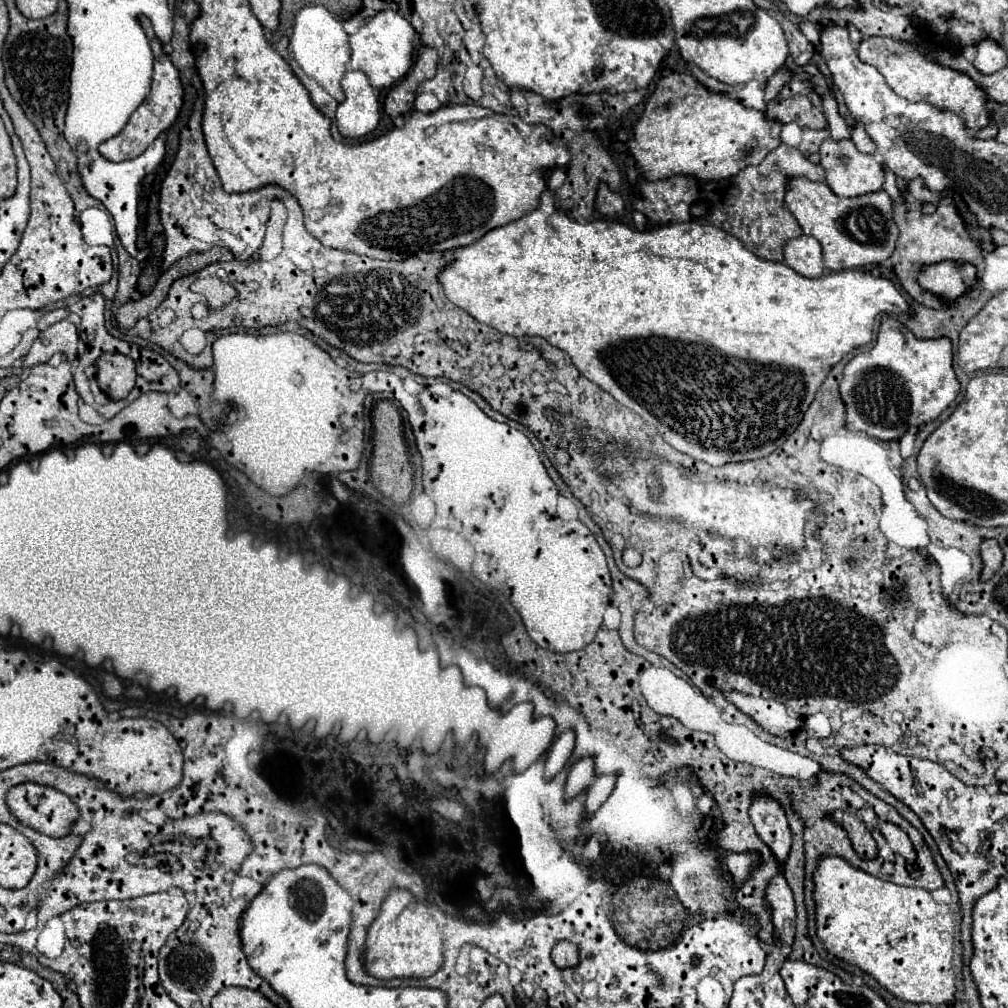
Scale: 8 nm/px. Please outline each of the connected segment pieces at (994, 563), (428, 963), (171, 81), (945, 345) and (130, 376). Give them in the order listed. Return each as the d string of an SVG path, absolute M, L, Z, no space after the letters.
M985 540L981 544L981 558L983 558L983 564L985 564L981 580L989 580L1003 562L1003 550L999 548L999 544L995 540Z
M391 890L379 916L371 922L365 938L363 968L367 974L383 980L391 978L427 978L443 964L441 934L429 916L425 904L417 902L407 890Z
M141 16L139 22L141 22L141 26L143 26L143 30L145 30L145 34L147 34L147 38L149 38L149 42L151 42L153 54L155 54L153 84L151 84L151 92L149 92L149 96L145 98L145 102L131 114L127 126L125 126L117 136L109 138L107 142L103 142L103 144L99 146L99 152L101 152L107 160L111 160L111 162L129 160L129 158L135 158L135 156L143 154L143 152L147 150L147 146L149 146L163 130L167 130L167 128L175 122L175 118L177 118L177 114L179 114L179 110L181 110L181 104L183 104L183 86L181 86L181 80L179 80L179 70L173 66L173 62L169 60L169 56L163 52L163 44L157 40L157 36L155 36L155 32L153 32L153 28L151 28L149 18Z
M885 316L873 350L857 354L843 370L841 398L847 406L847 428L867 432L879 440L899 440L909 426L921 426L935 420L957 396L959 382L953 372L953 350L949 338L917 340L903 324Z
M105 352L97 358L95 368L97 368L99 388L111 400L125 398L131 392L131 388L135 386L137 372L135 372L135 362L129 356Z

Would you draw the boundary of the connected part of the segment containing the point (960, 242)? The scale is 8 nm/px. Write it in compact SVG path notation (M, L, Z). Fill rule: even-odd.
M915 178L907 182L907 192L905 192L905 202L903 204L893 204L895 212L895 222L899 226L899 240L895 246L895 252L891 256L893 270L901 278L915 278L919 268L923 264L935 264L939 260L957 260L957 262L971 262L975 266L983 266L983 258L979 252L979 244L969 238L969 232L957 214L951 198L941 198L937 200L937 194L933 194L921 178ZM925 202L933 202L937 206L937 212L927 216L921 212L921 206Z

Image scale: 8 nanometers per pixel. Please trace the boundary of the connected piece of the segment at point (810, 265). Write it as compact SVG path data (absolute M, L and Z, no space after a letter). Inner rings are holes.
M799 236L785 244L785 264L805 278L819 278L823 274L821 244L813 236Z

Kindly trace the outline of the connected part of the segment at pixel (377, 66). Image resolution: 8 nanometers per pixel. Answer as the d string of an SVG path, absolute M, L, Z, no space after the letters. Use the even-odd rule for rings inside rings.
M395 10L377 12L359 32L349 36L353 54L347 64L347 70L365 72L373 88L389 88L397 84L413 64L413 38L415 28L399 12Z

